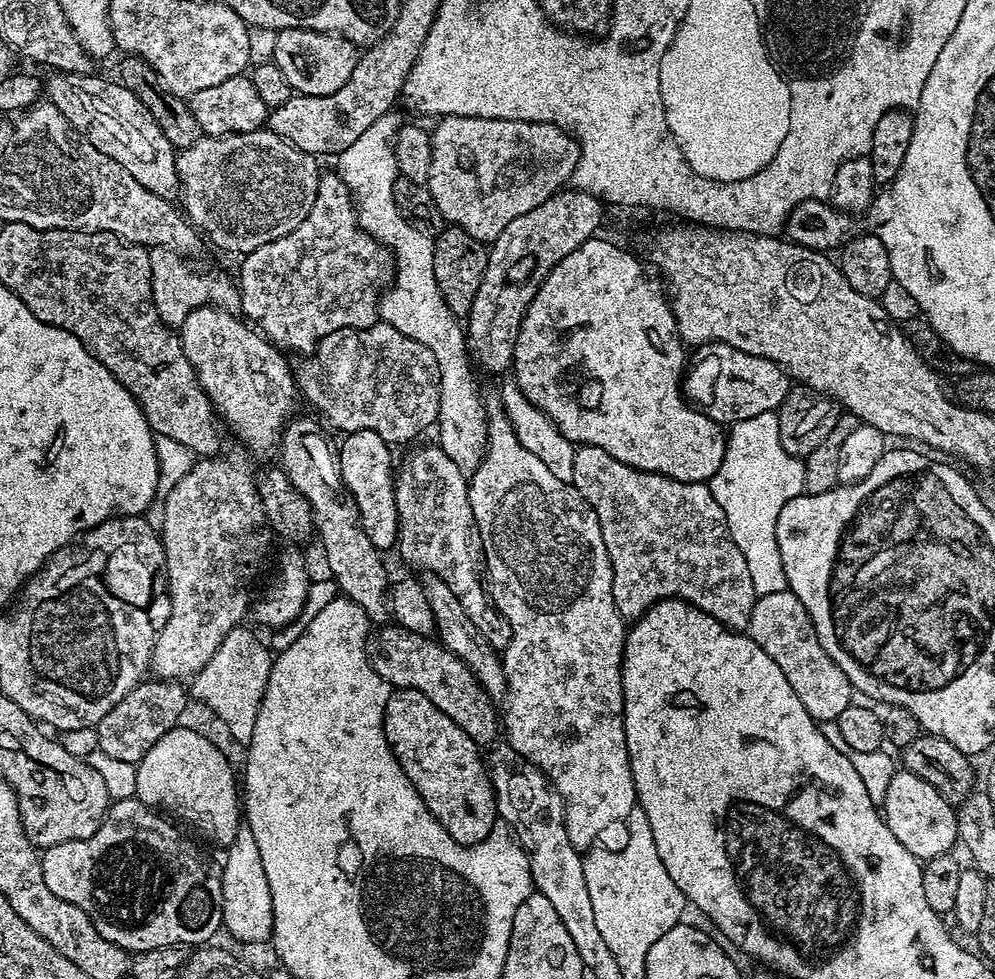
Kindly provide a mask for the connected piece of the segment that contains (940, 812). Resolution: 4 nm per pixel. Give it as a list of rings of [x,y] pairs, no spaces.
[[[898,770],[894,778],[890,778],[890,786],[886,789],[886,798],[882,805],[884,824],[914,854],[917,860],[923,862],[930,858],[949,855],[952,847],[957,847],[956,808],[930,782],[918,778],[918,774]]]

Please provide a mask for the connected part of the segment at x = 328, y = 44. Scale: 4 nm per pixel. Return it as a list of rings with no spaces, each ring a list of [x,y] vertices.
[[[305,28],[279,29],[272,55],[278,70],[286,74],[286,82],[290,82],[293,93],[301,96],[325,96],[334,94],[334,90],[342,90],[342,86],[346,86],[346,78],[354,74],[357,59],[357,45],[351,44],[346,37]]]

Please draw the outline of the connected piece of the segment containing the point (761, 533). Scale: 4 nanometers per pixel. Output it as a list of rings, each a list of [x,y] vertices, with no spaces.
[[[776,412],[754,414],[754,418],[746,418],[727,429],[722,466],[718,466],[712,479],[707,481],[707,486],[714,494],[714,502],[722,506],[722,514],[726,514],[726,526],[730,530],[730,538],[734,538],[734,546],[738,546],[738,550],[742,550],[742,558],[746,558],[746,566],[750,569],[756,595],[765,596],[785,591],[788,583],[786,570],[782,570],[782,554],[778,550],[776,527],[778,514],[782,514],[782,506],[786,506],[786,502],[804,492],[804,462],[803,459],[786,454],[786,450],[782,450],[782,438],[778,438]]]

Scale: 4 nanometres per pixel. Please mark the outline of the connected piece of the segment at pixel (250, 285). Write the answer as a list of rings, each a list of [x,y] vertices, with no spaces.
[[[321,175],[314,206],[310,210],[310,214],[306,214],[306,218],[295,230],[282,238],[278,238],[274,242],[266,242],[266,246],[258,246],[258,250],[247,253],[241,259],[244,261],[240,264],[240,284],[238,280],[238,295],[240,297],[239,311],[259,329],[265,340],[269,340],[271,344],[275,344],[277,348],[288,354],[291,354],[291,352],[311,354],[316,351],[320,340],[326,338],[326,334],[330,334],[334,330],[342,330],[343,328],[368,328],[371,324],[377,323],[380,314],[380,297],[385,291],[386,286],[391,285],[394,275],[392,252],[360,228],[360,223],[356,221],[356,205],[353,201],[351,191],[341,182],[339,175],[331,175]]]

